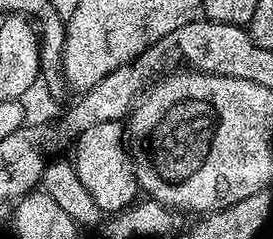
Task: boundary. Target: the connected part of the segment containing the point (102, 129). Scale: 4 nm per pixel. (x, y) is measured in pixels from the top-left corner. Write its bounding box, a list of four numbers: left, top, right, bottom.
[73,122,141,215]

